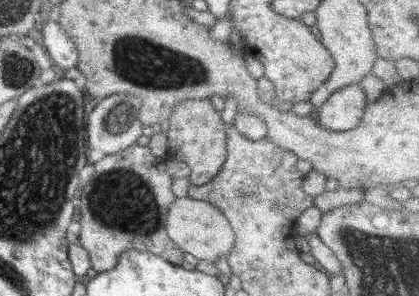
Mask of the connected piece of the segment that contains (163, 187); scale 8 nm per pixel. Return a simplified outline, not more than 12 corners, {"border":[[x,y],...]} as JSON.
{"border":[[148,147],[94,164],[79,241],[97,272],[139,249],[184,265],[173,179]]}

